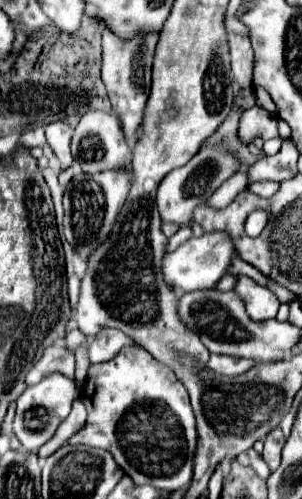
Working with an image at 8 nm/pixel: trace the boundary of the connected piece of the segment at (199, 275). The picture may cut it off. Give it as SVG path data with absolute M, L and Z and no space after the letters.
M226 231L204 233L202 237L192 237L186 243L182 243L176 251L168 253L164 257L162 271L166 281L176 289L178 295L186 291L196 291L196 289L210 289L228 273L234 251L236 251L234 241Z

